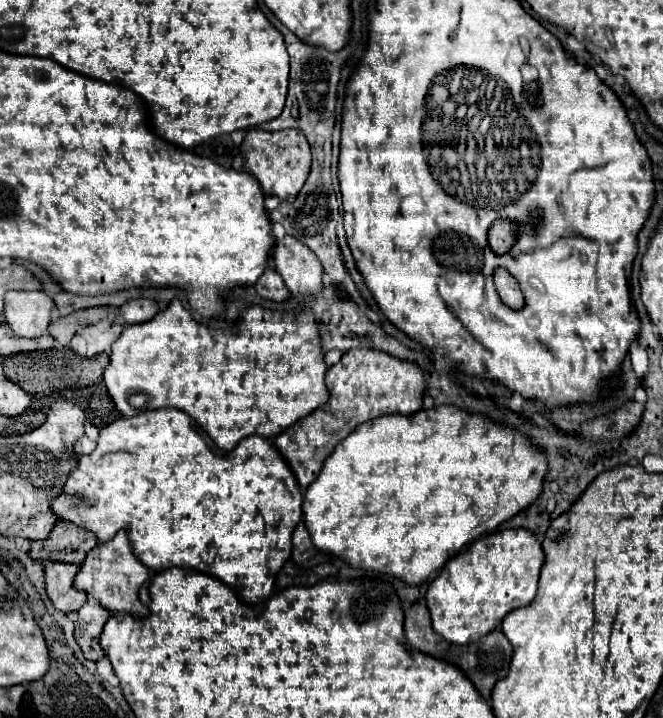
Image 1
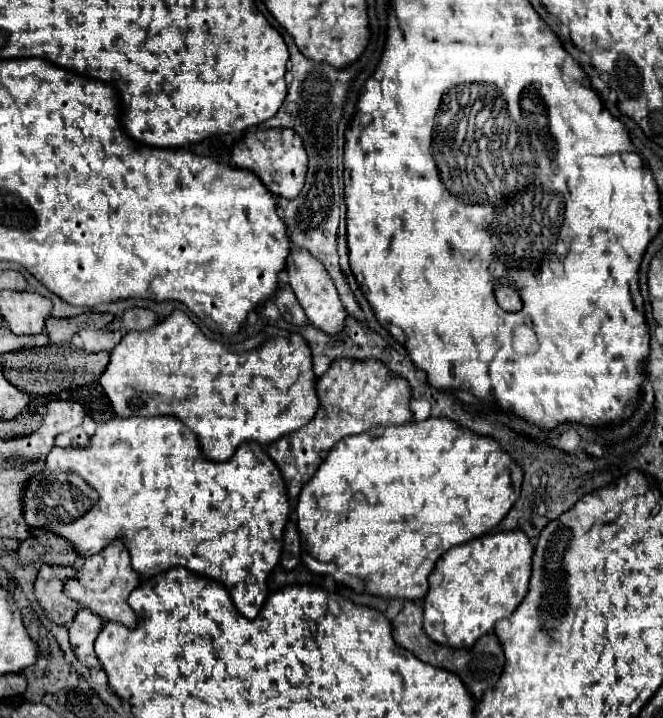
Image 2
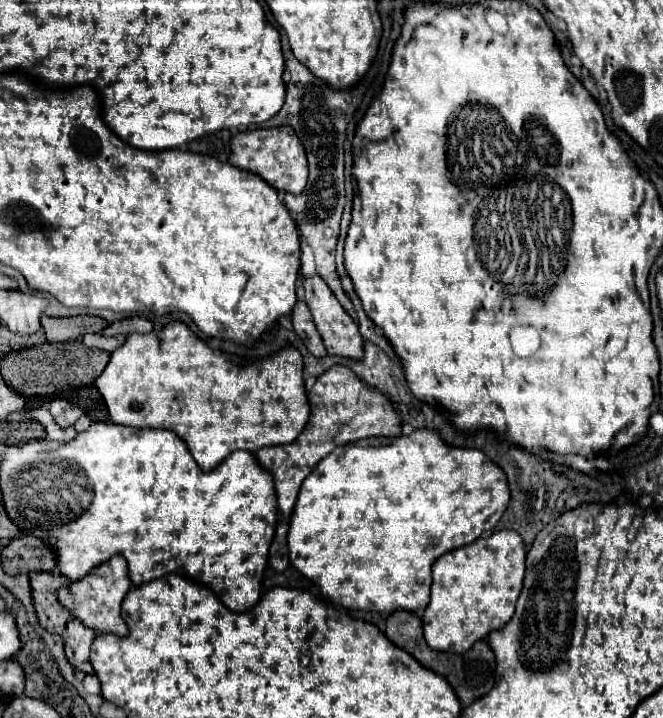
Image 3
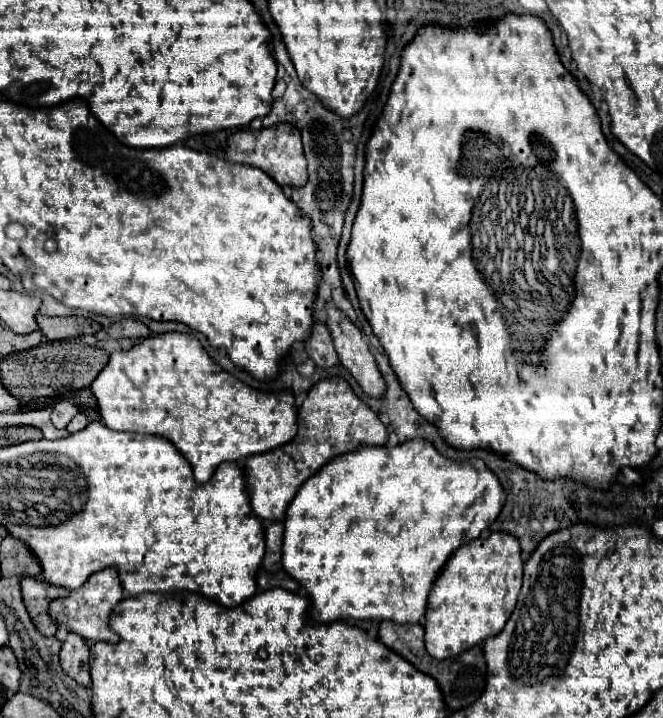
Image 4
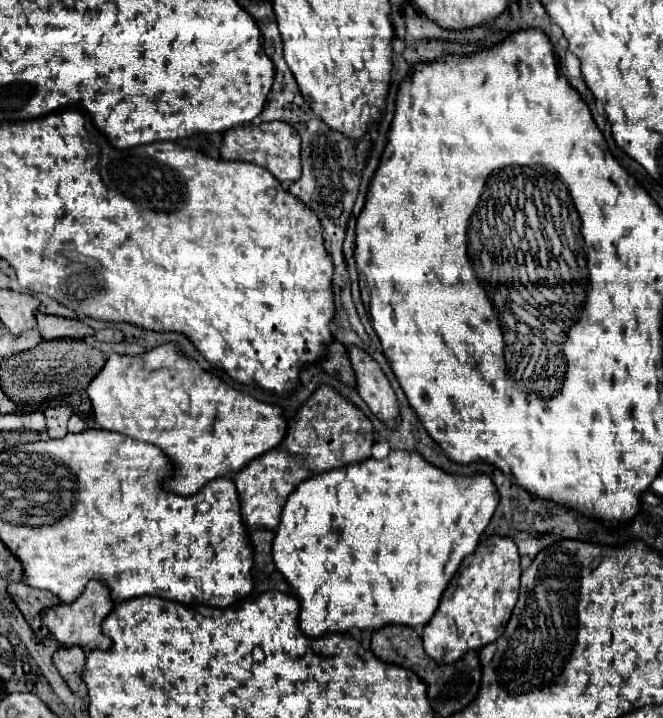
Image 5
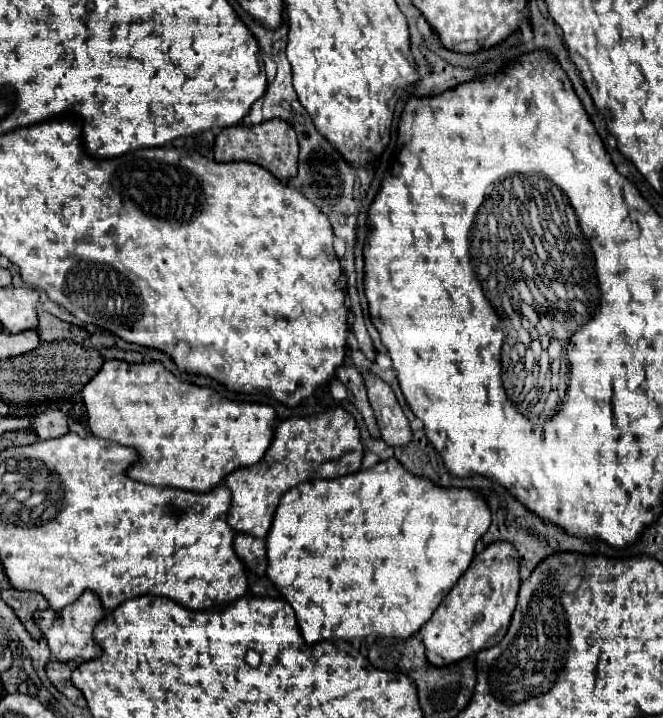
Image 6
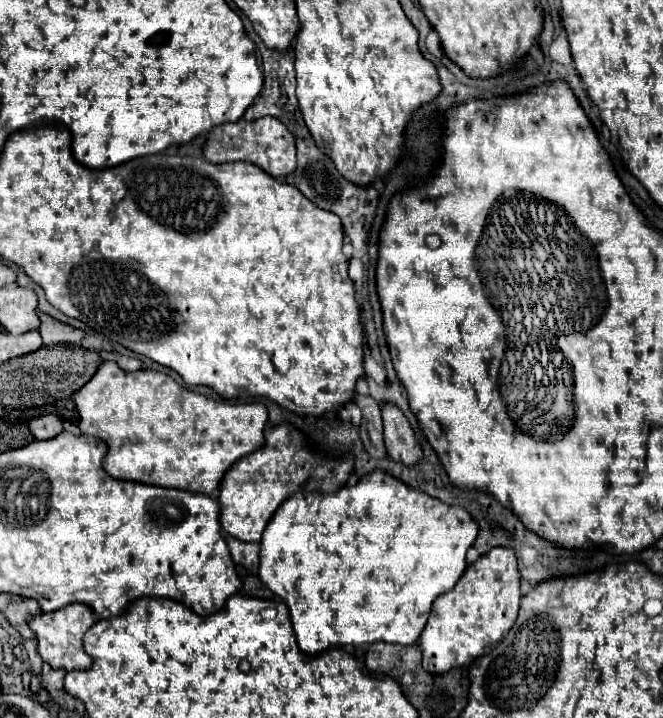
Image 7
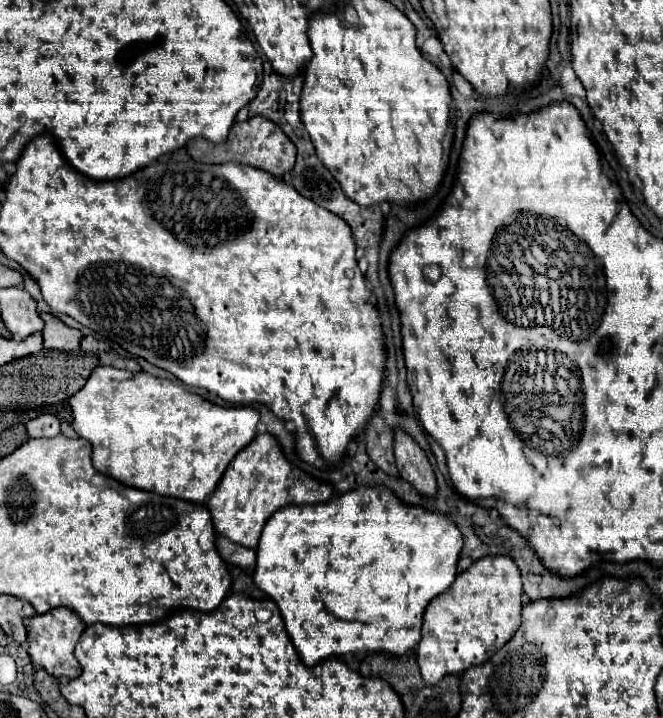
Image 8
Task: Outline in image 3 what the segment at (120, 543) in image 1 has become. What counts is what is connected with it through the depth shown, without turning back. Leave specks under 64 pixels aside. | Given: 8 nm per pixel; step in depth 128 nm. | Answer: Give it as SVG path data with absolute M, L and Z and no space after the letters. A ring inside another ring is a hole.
M114 556L108 562L90 570L88 576L84 576L82 580L70 584L68 588L60 588L58 602L74 618L78 618L84 626L92 628L94 632L110 632L110 634L118 634L118 636L128 636L128 628L120 616L120 604L130 588L132 588L132 582L128 576L126 560L122 556Z

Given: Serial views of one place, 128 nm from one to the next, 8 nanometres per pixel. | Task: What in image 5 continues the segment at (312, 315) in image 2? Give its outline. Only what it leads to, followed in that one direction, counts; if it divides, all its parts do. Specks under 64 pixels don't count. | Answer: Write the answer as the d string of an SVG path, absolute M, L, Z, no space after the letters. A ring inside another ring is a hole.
M350 346L348 352L350 352L352 368L356 372L356 388L360 398L368 404L374 416L378 416L388 428L394 428L400 410L388 378L380 370L378 362L370 358L366 352L362 352L360 348Z

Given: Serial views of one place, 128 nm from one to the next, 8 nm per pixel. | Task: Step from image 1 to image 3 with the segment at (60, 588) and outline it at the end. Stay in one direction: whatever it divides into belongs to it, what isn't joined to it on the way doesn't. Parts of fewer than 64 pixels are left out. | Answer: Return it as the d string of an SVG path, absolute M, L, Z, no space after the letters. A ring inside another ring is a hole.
M32 572L30 574L30 588L32 588L32 600L34 600L38 622L44 630L52 634L62 634L70 618L68 610L62 610L56 598L58 588L68 586L68 584L70 580L58 572Z

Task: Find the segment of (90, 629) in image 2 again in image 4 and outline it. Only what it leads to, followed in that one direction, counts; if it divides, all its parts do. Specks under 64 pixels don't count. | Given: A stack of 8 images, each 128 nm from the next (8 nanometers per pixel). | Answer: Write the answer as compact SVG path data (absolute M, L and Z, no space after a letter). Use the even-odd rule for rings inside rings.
M68 634L62 650L60 650L60 666L62 670L76 680L80 686L90 684L90 672L88 672L88 642L84 638L78 638L78 634Z

